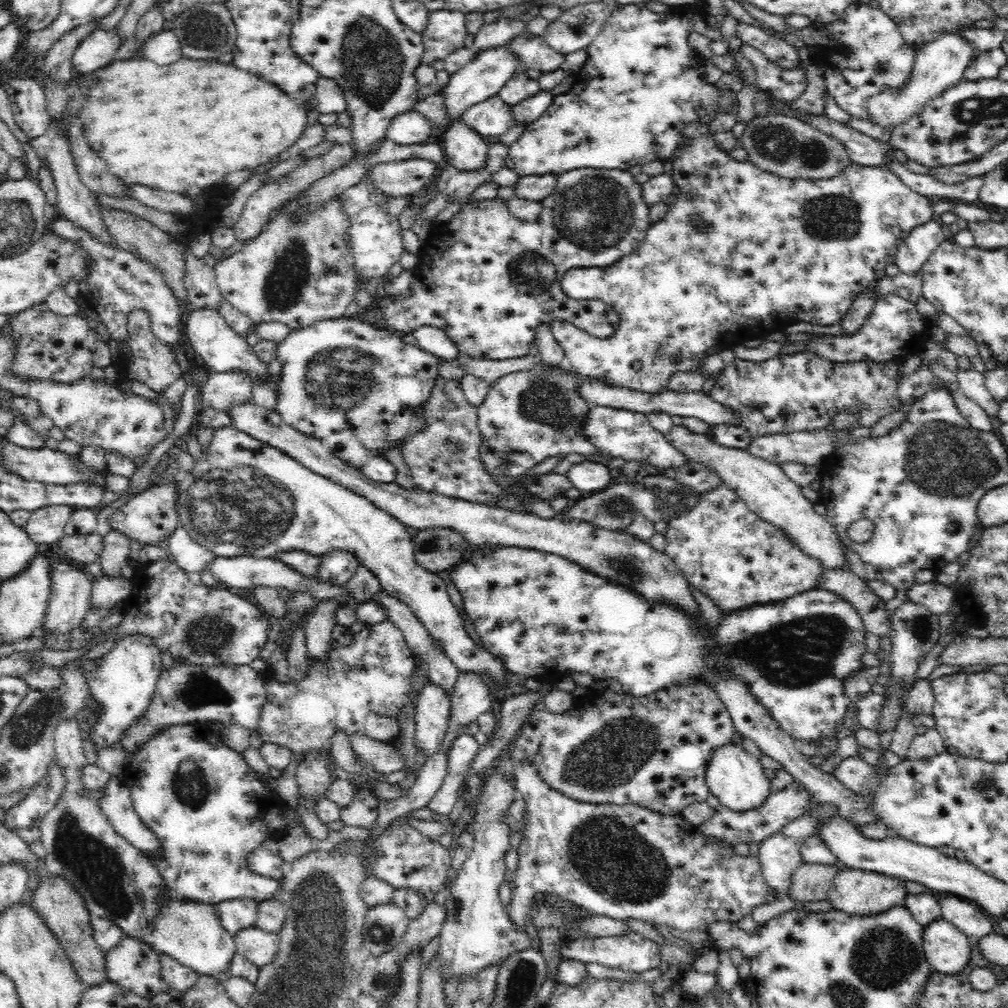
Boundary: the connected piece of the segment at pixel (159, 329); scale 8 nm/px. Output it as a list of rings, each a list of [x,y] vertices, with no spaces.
[[[60,212],[54,214],[49,222],[49,231],[67,240],[76,241],[84,246],[90,262],[90,276],[78,285],[80,296],[88,308],[98,314],[101,322],[106,325],[111,338],[125,340],[127,338],[128,316],[134,310],[141,310],[148,315],[150,328],[154,336],[164,345],[172,347],[180,334],[180,310],[178,299],[172,293],[172,288],[164,279],[164,271],[156,265],[150,265],[138,253],[111,246],[95,238],[81,226],[68,220]]]

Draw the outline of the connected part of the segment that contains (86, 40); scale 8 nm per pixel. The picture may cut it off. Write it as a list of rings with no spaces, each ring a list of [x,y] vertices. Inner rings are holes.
[[[96,28],[83,36],[75,48],[71,58],[74,70],[86,74],[106,67],[118,50],[118,43],[115,29],[102,31]]]

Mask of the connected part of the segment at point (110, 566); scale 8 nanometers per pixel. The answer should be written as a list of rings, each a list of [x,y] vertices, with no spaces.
[[[114,529],[102,537],[102,548],[96,560],[102,568],[100,578],[124,578],[122,566],[131,554],[129,541],[130,538]]]

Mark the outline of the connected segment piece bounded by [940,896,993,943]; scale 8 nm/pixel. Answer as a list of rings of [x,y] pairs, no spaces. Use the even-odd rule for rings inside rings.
[[[954,896],[940,901],[942,919],[951,922],[971,943],[992,933],[992,925],[981,908]]]

